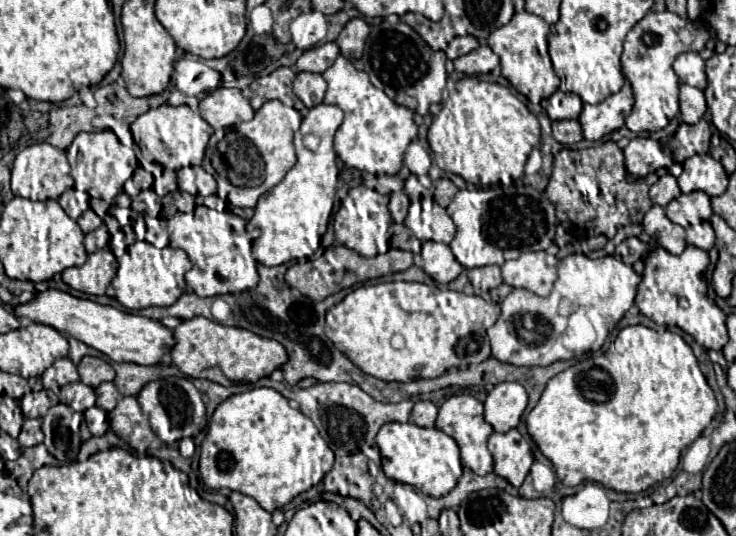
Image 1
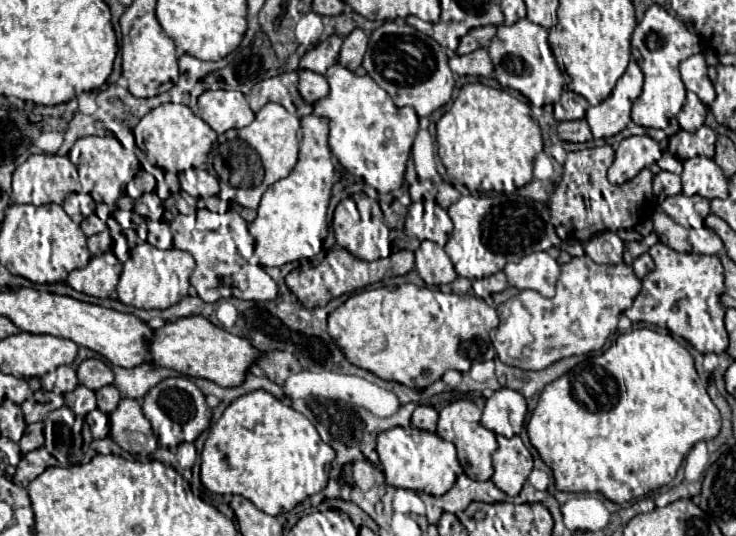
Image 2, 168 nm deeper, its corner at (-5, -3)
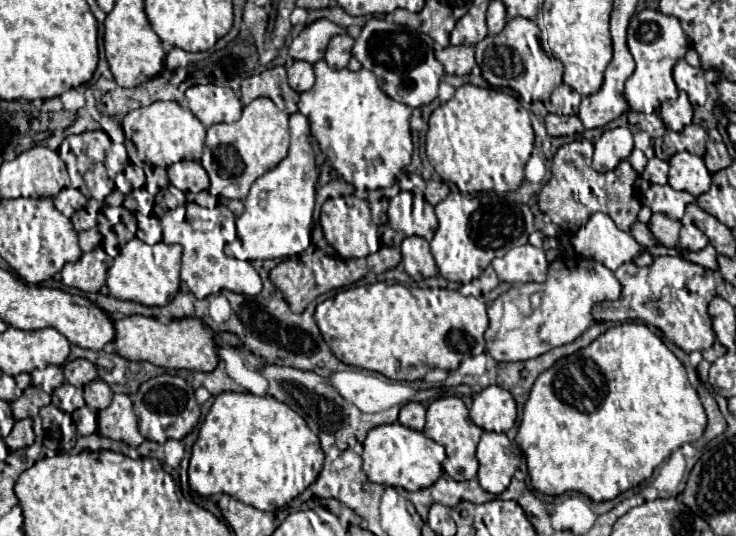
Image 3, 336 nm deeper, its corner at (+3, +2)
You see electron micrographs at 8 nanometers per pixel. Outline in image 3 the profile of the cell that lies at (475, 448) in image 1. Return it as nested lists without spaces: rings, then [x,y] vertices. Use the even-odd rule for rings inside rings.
[[[447,396],[447,398],[439,398],[439,400],[431,402],[431,406],[427,408],[427,424],[423,428],[423,434],[427,438],[431,438],[431,440],[445,446],[447,460],[445,460],[443,468],[451,478],[471,480],[471,478],[477,476],[479,462],[475,458],[475,448],[479,444],[479,438],[481,438],[483,430],[471,422],[469,410],[467,410],[467,406],[465,406],[465,402],[461,398]]]

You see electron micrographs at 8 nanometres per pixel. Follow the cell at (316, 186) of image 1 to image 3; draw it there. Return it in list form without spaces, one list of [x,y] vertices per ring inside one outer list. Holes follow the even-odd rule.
[[[303,114],[289,116],[289,154],[267,174],[257,178],[245,198],[245,212],[236,219],[237,239],[225,246],[225,254],[243,261],[285,258],[303,252],[311,242],[313,204],[317,188],[317,164],[311,146],[309,120]]]

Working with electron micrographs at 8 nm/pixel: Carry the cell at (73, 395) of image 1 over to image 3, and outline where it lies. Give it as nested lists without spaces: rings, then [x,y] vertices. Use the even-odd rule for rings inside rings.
[[[63,384],[59,386],[53,394],[51,394],[51,404],[55,404],[59,410],[63,412],[75,412],[77,408],[85,406],[85,400],[83,400],[83,390],[77,388],[77,386],[71,386],[71,384]]]

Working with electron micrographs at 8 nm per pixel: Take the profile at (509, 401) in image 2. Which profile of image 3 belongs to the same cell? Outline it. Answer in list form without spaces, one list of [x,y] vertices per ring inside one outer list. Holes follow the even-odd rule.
[[[489,386],[475,394],[469,416],[483,430],[507,432],[515,424],[517,404],[505,388]]]

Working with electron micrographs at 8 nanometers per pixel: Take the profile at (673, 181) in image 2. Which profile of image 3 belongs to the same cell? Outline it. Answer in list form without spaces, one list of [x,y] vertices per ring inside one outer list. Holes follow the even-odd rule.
[[[651,158],[647,162],[641,178],[645,178],[649,184],[667,184],[667,172],[669,172],[669,164],[665,160]]]

